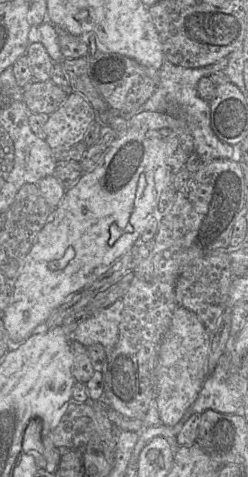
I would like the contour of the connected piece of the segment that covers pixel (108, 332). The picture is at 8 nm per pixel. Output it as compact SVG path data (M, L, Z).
M119 299L104 309L93 311L93 314L70 334L70 341L75 340L85 347L100 343L108 358L118 341L123 307L124 304Z

